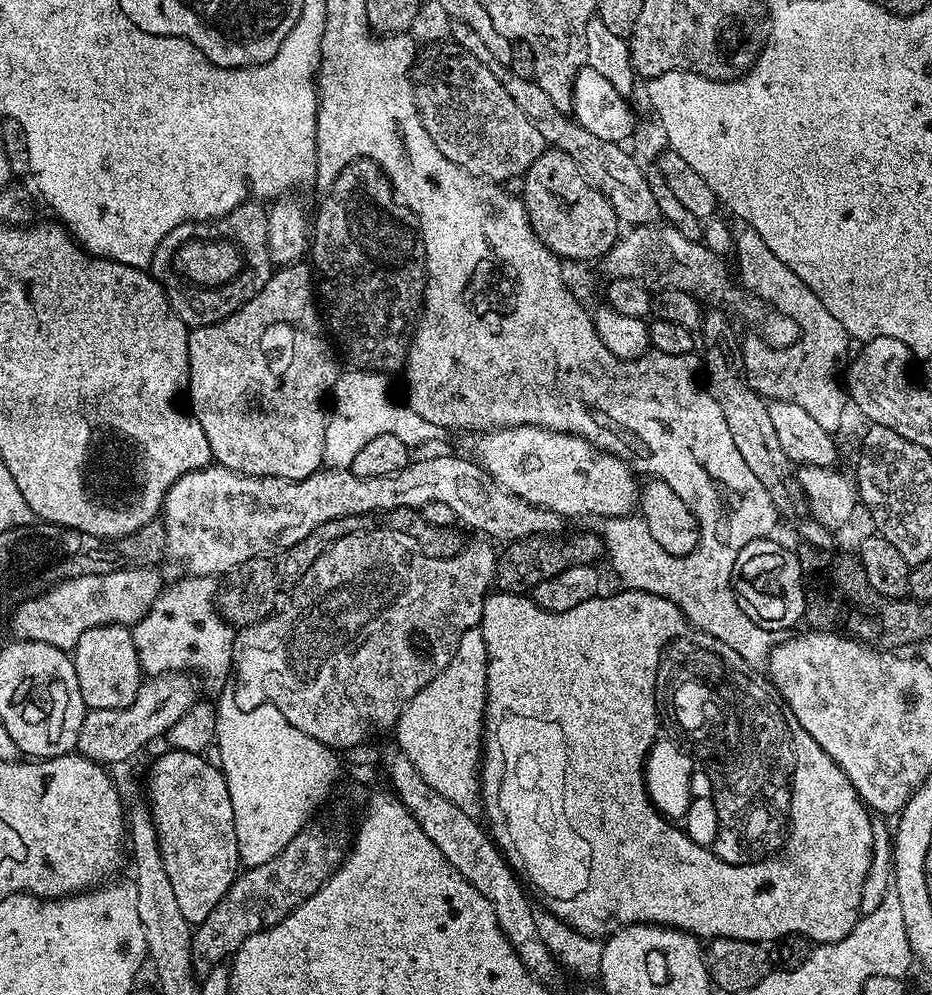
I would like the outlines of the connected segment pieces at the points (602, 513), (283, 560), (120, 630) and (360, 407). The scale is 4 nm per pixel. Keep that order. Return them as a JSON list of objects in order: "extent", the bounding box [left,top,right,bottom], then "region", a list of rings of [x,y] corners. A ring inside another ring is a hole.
[{"extent":[474,426,638,518],"region":[[[518,426],[485,431],[477,440],[480,441],[476,444],[474,456],[480,467],[510,495],[533,504],[535,508],[556,512],[561,518],[584,515],[611,518],[629,515],[637,507],[638,476],[628,461],[619,460],[601,448],[595,448],[581,436],[573,436],[570,432],[554,432],[549,428]]]},{"extent":[216,516,370,629],"region":[[[343,516],[337,520],[326,522],[318,526],[302,542],[283,549],[279,554],[265,554],[247,560],[223,577],[216,594],[216,607],[220,609],[221,616],[237,629],[248,624],[257,624],[269,616],[268,603],[283,597],[310,570],[310,566],[324,553],[335,540],[349,536],[355,532],[365,531],[370,520],[367,516]],[[284,592],[284,593],[283,593]],[[268,608],[268,609],[267,609]]]},{"extent":[70,624,142,710],"region":[[[123,624],[94,626],[78,638],[70,655],[78,674],[78,690],[82,690],[85,709],[118,710],[134,702],[142,683],[142,669],[131,627]]]},{"extent":[323,370,434,469],"region":[[[367,370],[345,371],[340,376],[330,400],[330,415],[325,426],[325,450],[323,463],[330,468],[351,469],[358,450],[366,446],[366,442],[378,438],[378,434],[394,434],[394,438],[402,438],[409,446],[424,444],[434,433],[434,425],[426,422],[426,418],[418,418],[414,410],[407,406],[395,404],[388,397],[388,384],[385,373]]]}]

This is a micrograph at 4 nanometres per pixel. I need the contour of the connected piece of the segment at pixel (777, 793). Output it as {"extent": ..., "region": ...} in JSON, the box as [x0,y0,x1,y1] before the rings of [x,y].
{"extent":[478,590,874,944],"region":[[[496,590],[484,601],[484,616],[478,625],[478,631],[480,631],[482,638],[486,642],[486,654],[488,655],[488,700],[484,704],[484,734],[482,737],[482,812],[485,817],[488,815],[488,820],[492,823],[492,828],[490,827],[492,839],[497,842],[502,841],[502,851],[505,857],[512,858],[512,855],[516,852],[521,866],[528,871],[529,882],[536,887],[536,896],[540,899],[539,903],[547,908],[548,911],[554,913],[557,918],[566,921],[574,930],[578,930],[587,936],[607,938],[620,928],[625,928],[631,924],[663,924],[666,928],[677,928],[683,932],[689,932],[690,935],[697,938],[724,936],[726,939],[775,942],[781,940],[784,936],[799,934],[813,942],[829,942],[831,944],[838,942],[842,938],[846,938],[862,915],[860,911],[860,899],[862,898],[862,886],[866,882],[866,874],[872,865],[872,826],[874,820],[864,801],[861,800],[860,795],[857,794],[850,782],[850,778],[846,778],[846,774],[832,761],[830,754],[826,754],[826,750],[822,750],[822,746],[818,746],[818,742],[814,742],[814,738],[810,738],[810,734],[806,734],[806,740],[808,740],[808,744],[814,750],[808,754],[806,760],[802,760],[800,756],[796,756],[796,766],[790,768],[790,778],[778,790],[773,790],[772,792],[772,818],[764,820],[764,830],[762,830],[762,838],[764,838],[764,842],[768,846],[764,846],[764,850],[758,856],[742,858],[742,860],[728,860],[726,856],[716,856],[716,846],[708,846],[702,840],[700,834],[686,834],[688,836],[698,836],[698,846],[700,848],[692,848],[692,842],[684,840],[684,834],[681,832],[672,832],[672,828],[668,828],[668,824],[660,824],[660,820],[656,820],[656,816],[652,816],[652,808],[648,808],[648,800],[644,800],[644,792],[640,792],[640,756],[644,756],[644,748],[648,748],[648,740],[652,740],[652,672],[656,672],[658,654],[662,654],[662,650],[669,643],[668,636],[688,636],[693,629],[690,627],[688,621],[685,620],[682,610],[678,606],[674,606],[674,602],[670,602],[658,594],[650,594],[649,592],[637,592],[635,590],[619,591],[614,593],[613,596],[607,596],[607,594],[595,596],[586,602],[581,602],[579,606],[574,606],[574,610],[566,610],[565,612],[547,612],[535,604],[531,595],[517,594],[515,592]]]}

